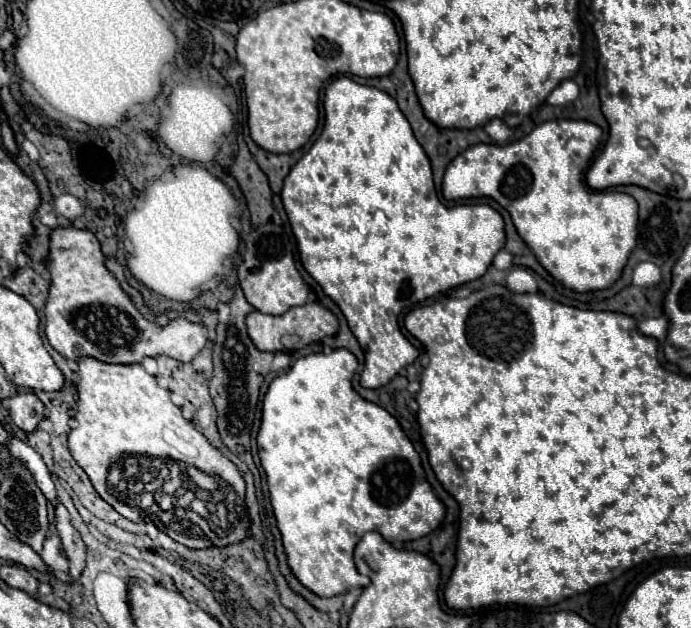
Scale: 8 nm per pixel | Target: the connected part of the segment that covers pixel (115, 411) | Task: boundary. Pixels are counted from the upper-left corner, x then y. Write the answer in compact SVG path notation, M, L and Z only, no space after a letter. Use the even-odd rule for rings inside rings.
M82 358L78 366L78 374L82 378L78 382L76 402L78 428L70 430L68 446L74 460L90 476L96 492L118 514L136 522L136 496L144 492L146 484L146 466L140 466L140 456L172 458L174 462L184 462L198 469L190 468L190 478L198 488L210 494L210 500L216 504L216 512L200 516L196 512L172 512L172 508L166 512L160 506L152 506L146 512L152 516L152 522L178 544L194 550L230 546L248 538L250 518L246 516L246 484L240 470L216 446L212 446L190 420L182 416L180 406L170 400L170 392L162 390L156 384L156 378L140 364L104 364L96 358ZM208 474L220 478L210 478Z

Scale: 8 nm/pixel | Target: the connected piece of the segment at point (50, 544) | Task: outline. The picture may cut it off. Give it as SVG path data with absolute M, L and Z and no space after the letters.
M50 536L50 538L46 540L44 562L52 568L52 572L56 572L56 570L68 572L68 566L70 566L70 562L68 562L68 558L66 558L66 554L62 552L60 546L62 546L62 544L60 544L60 538L58 538L58 536Z

